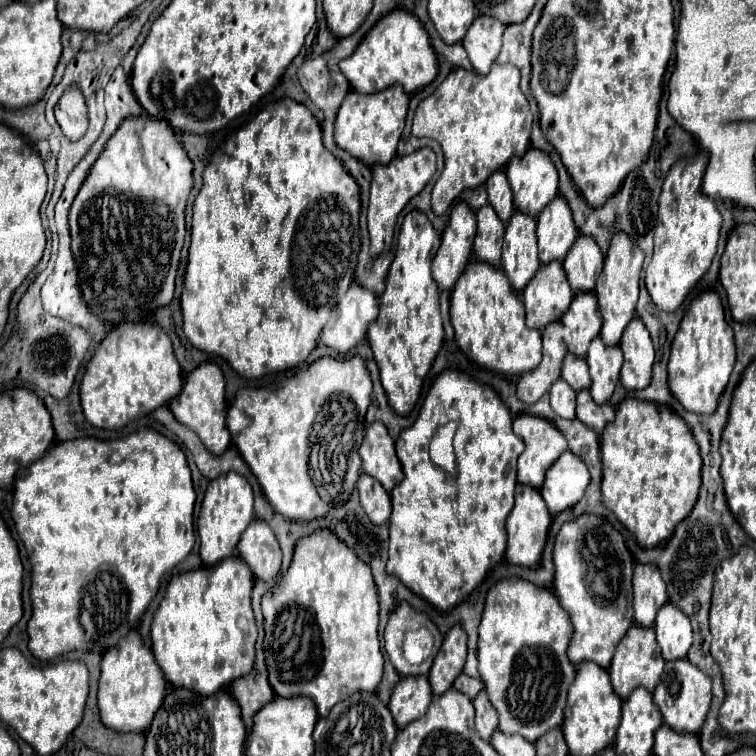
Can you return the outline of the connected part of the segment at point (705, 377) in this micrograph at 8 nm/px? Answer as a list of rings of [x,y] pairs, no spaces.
[[[703,292],[691,302],[681,322],[681,328],[673,340],[669,358],[669,388],[673,396],[685,406],[685,410],[695,414],[713,414],[729,382],[733,366],[735,366],[733,330],[725,322],[721,298],[715,292]]]

